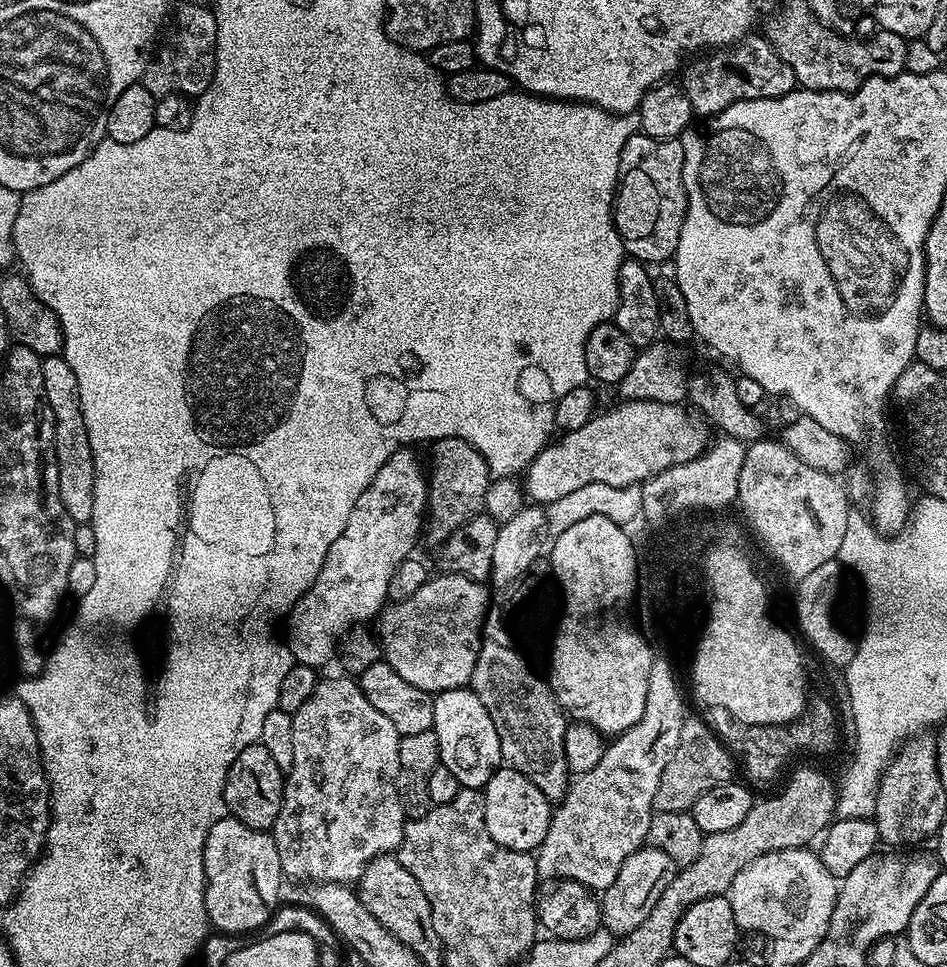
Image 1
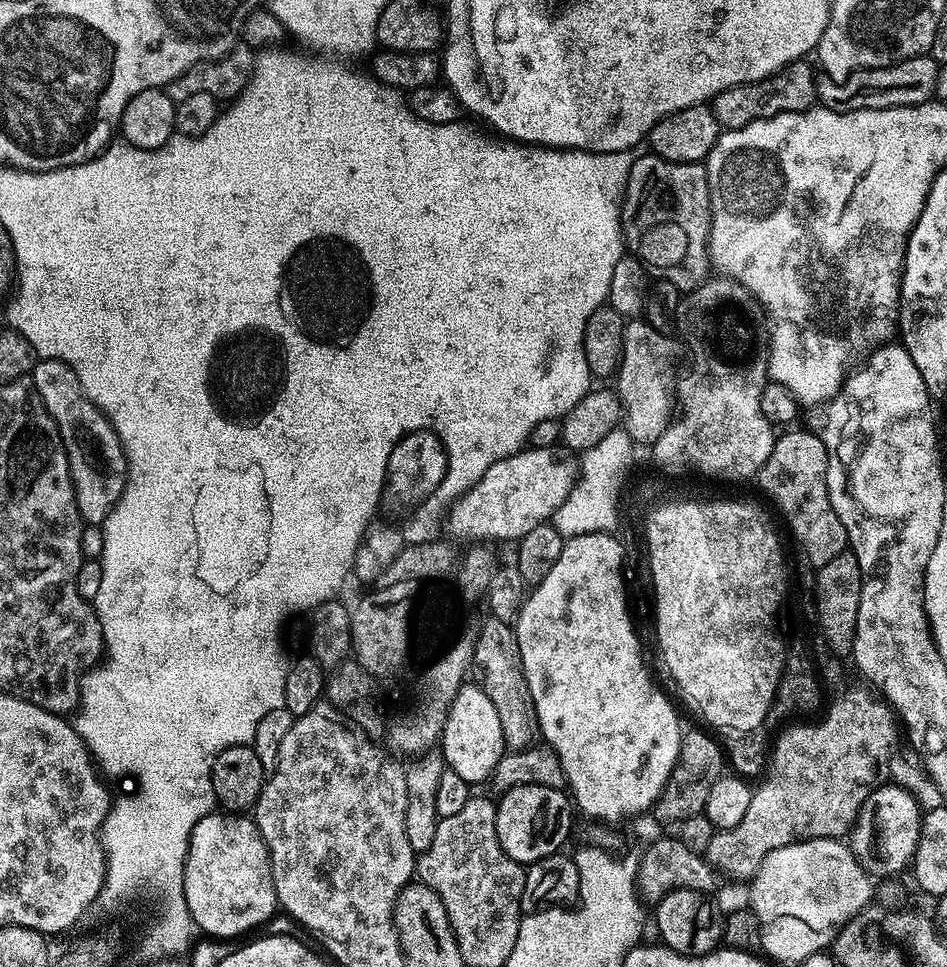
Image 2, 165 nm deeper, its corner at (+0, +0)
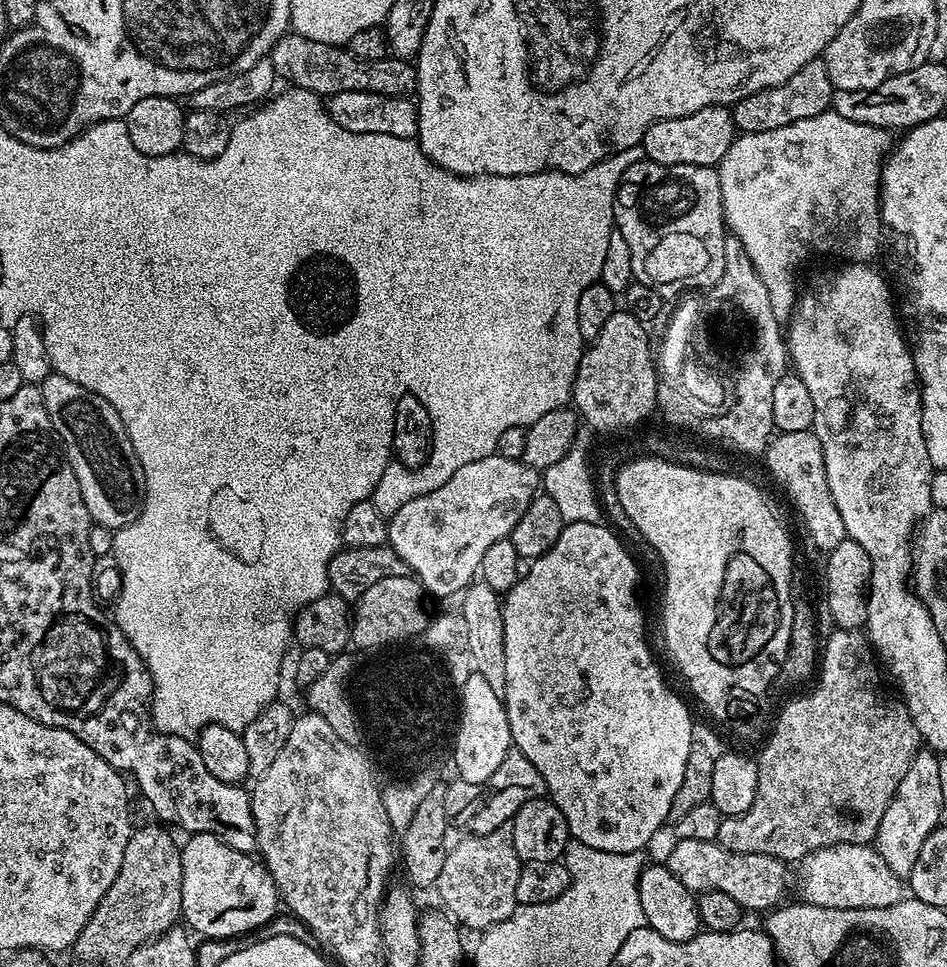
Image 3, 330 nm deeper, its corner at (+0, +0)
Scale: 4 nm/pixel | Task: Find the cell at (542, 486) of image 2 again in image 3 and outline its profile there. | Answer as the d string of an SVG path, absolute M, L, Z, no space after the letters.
M499 454L466 462L462 470L454 470L450 482L442 482L438 490L422 494L402 506L387 521L387 547L392 548L408 564L409 573L419 581L425 593L452 596L463 593L477 579L486 550L500 539L511 537L518 518L541 491L542 476L523 459L511 460Z

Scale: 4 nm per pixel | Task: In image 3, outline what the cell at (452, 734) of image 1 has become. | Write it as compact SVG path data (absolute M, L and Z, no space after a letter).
M473 670L462 685L461 692L464 693L460 696L460 725L454 731L451 750L454 772L459 779L484 786L487 785L490 774L498 770L502 758L513 751L510 722L506 718L501 693L494 691L490 682L482 678L482 674Z

